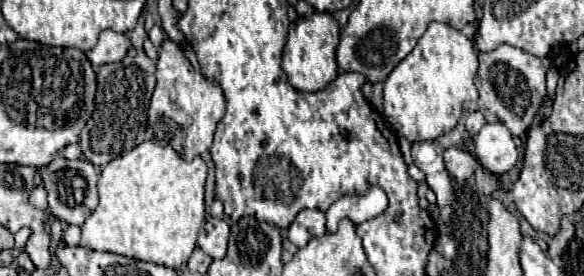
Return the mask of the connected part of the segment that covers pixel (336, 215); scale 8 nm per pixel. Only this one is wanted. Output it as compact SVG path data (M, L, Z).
M369 186L369 192L363 196L345 194L325 212L327 216L327 232L335 232L341 218L351 218L353 224L361 224L369 218L379 216L387 208L387 196L383 188Z

